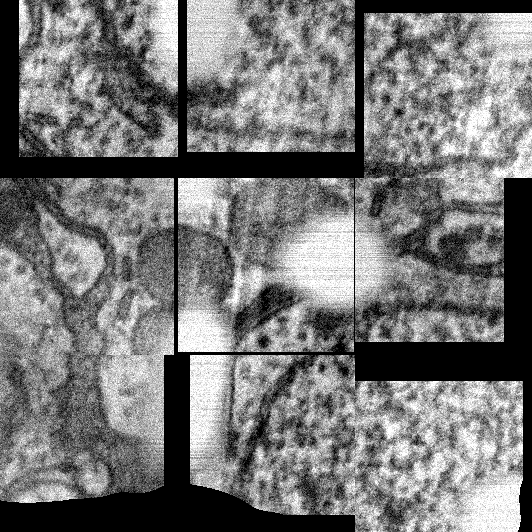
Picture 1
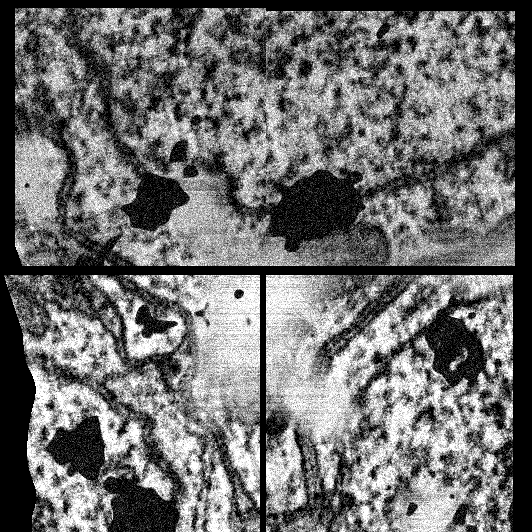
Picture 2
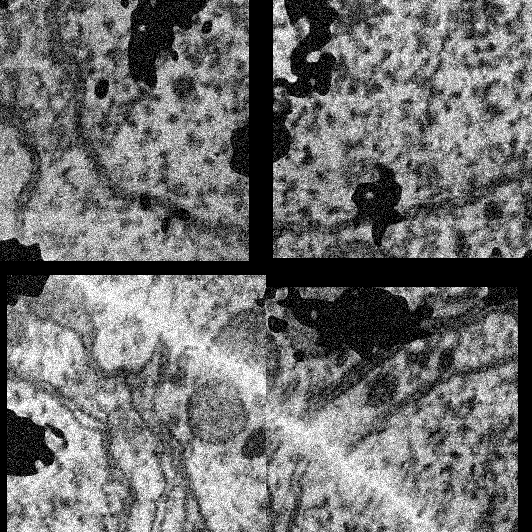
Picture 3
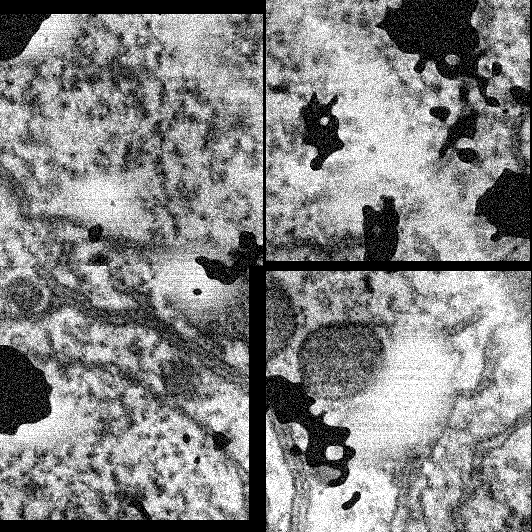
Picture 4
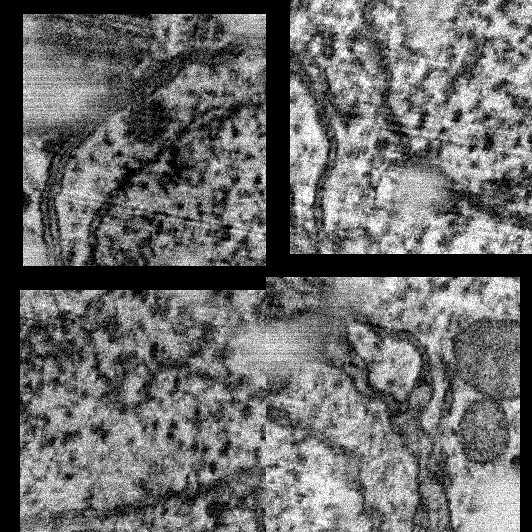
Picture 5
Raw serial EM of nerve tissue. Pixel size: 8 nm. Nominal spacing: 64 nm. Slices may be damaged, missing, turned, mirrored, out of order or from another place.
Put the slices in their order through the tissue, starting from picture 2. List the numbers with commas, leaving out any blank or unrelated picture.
2, 3, 4, 5, 1

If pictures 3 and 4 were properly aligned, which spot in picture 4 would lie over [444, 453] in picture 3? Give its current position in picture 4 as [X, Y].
[121, 445]

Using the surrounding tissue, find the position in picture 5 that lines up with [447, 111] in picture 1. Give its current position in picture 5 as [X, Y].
[219, 426]

